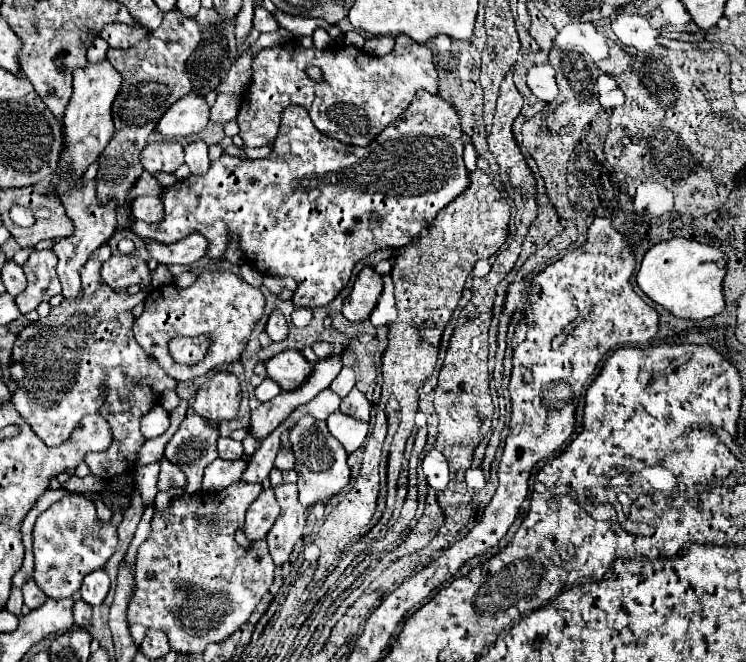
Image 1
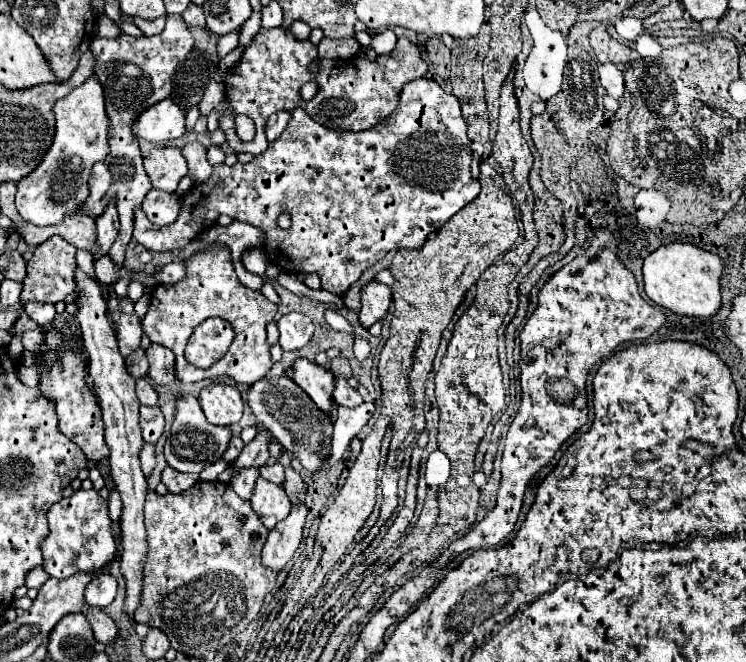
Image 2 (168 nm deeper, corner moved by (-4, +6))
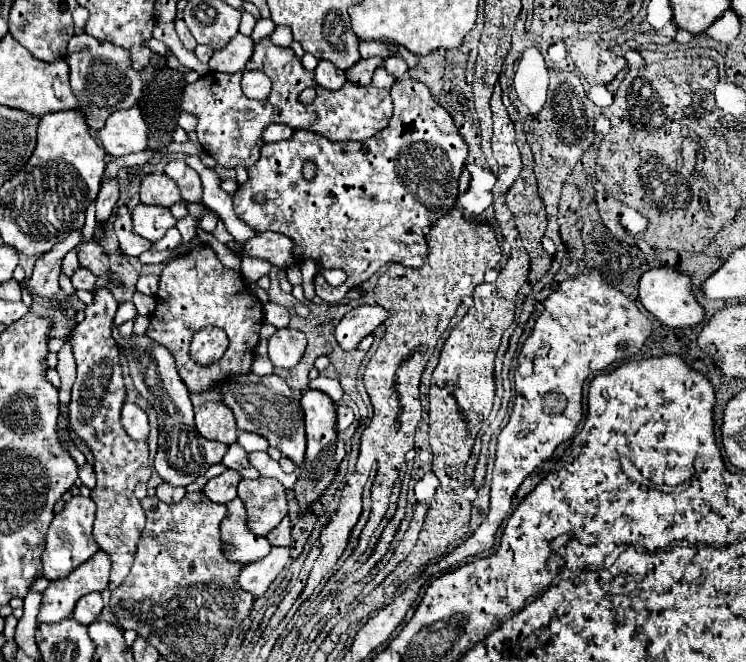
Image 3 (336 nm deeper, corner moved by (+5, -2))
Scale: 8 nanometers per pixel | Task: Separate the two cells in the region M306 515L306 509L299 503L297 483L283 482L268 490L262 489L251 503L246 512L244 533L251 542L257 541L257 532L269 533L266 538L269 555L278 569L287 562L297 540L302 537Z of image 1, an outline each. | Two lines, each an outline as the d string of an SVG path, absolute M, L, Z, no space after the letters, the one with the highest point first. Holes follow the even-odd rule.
M283 482L272 487L281 512L267 534L269 555L277 569L291 554L305 526L306 509L299 503L297 483Z
M272 488L262 489L246 512L244 533L247 539L257 541L257 532L269 532L280 512L281 508Z

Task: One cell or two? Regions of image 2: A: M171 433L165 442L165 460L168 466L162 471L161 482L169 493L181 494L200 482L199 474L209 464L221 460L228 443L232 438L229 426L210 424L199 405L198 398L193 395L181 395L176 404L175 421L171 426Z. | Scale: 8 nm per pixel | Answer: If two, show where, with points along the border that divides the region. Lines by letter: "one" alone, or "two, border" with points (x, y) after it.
A: two, border (168, 466), (170, 465), (179, 471), (198, 474)

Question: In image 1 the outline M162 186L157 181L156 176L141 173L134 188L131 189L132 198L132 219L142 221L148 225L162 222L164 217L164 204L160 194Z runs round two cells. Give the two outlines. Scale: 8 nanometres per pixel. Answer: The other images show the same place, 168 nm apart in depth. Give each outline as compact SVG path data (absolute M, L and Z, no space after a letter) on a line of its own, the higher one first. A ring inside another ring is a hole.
M146 171L141 173L141 177L137 179L137 183L134 188L131 189L130 197L134 198L142 195L155 195L160 196L162 191L162 186L157 181L156 176L146 173Z
M142 195L132 198L132 219L148 225L162 222L164 204L160 196Z

